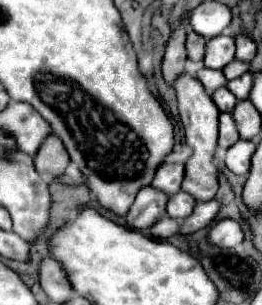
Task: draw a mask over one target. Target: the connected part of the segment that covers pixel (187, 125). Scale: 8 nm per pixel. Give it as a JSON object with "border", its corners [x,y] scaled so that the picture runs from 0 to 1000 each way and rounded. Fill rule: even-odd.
{"border":[[[695,243],[672,275],[672,308],[679,308],[679,361],[687,361],[687,393],[702,407],[702,439],[710,439],[710,472],[733,485],[733,511],[710,531],[710,570],[695,597],[695,623],[733,636],[756,662],[809,656],[832,630],[832,557],[809,538],[809,511],[824,492],[832,466],[832,354],[817,348],[809,321],[779,302],[779,282],[725,243]]]}

